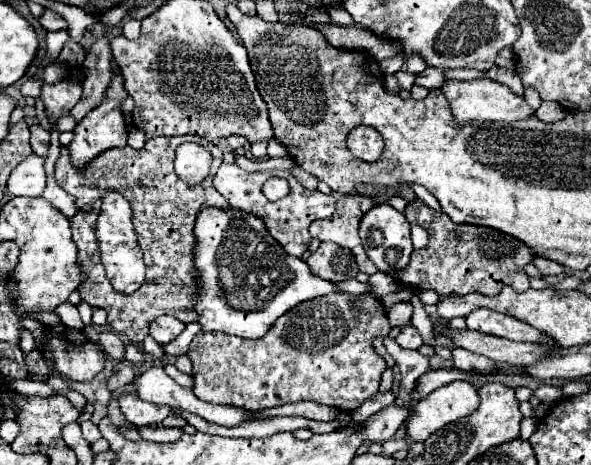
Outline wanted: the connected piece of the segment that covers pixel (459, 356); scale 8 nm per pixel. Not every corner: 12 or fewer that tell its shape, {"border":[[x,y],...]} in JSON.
{"border":[[452,350],[452,364],[460,370],[488,372],[496,364],[488,358]]}

